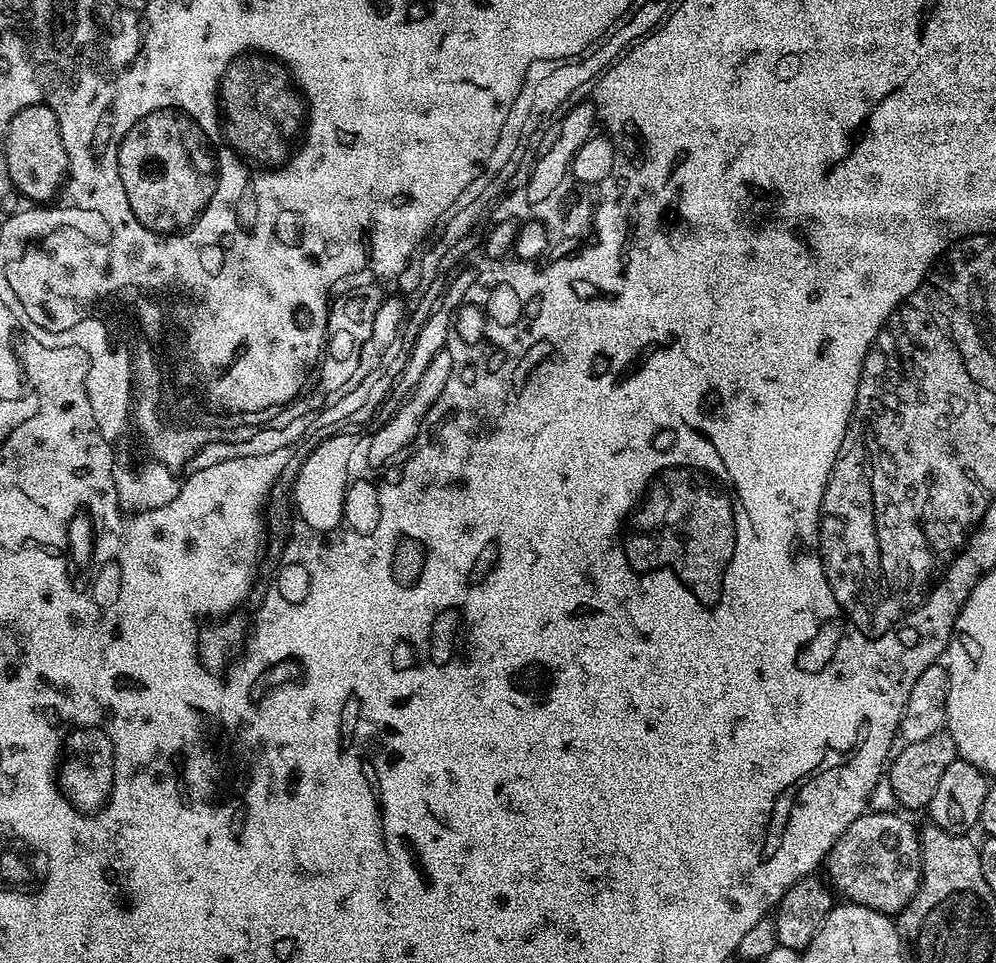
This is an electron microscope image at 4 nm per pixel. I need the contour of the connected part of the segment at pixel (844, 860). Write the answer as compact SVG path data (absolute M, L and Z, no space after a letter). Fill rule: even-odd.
M867 811L854 818L850 826L834 842L826 861L827 883L837 897L850 904L861 904L870 910L878 910L884 916L895 917L912 901L920 885L920 833L917 825L912 825L899 811L878 813Z

